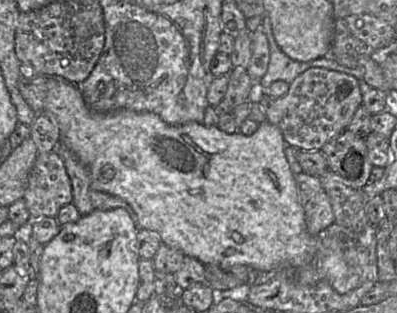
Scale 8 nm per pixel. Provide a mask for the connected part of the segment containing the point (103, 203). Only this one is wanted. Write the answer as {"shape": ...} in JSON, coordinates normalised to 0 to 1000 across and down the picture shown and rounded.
{"shape":[[[149,460],[139,486],[161,518],[181,594],[181,652],[191,658],[204,687],[219,687],[239,671],[312,665],[345,716],[343,687],[320,645],[300,629],[229,601],[222,537],[179,482]]]}

